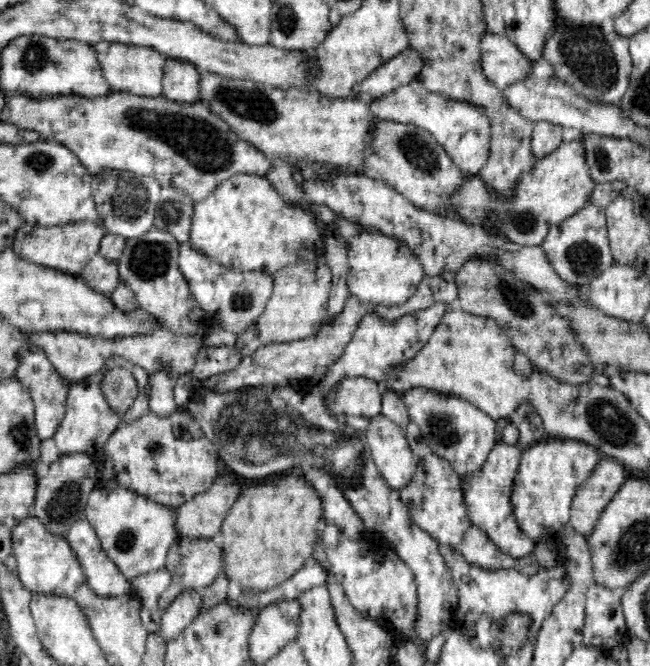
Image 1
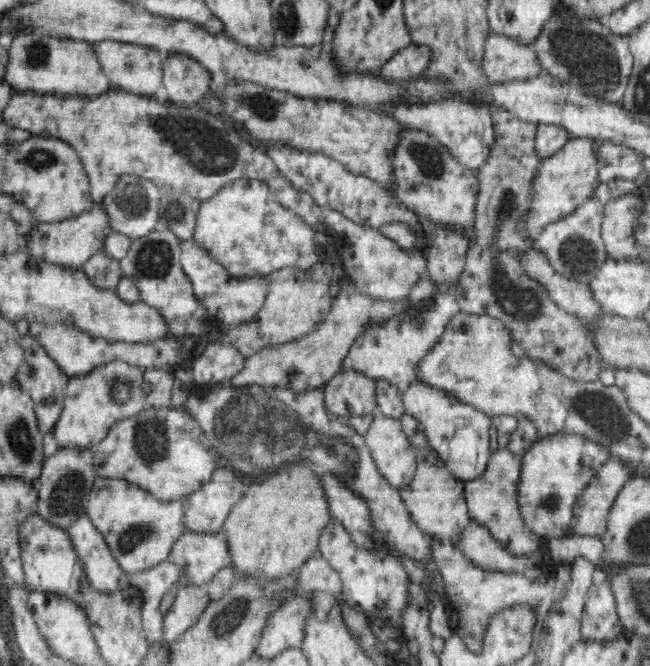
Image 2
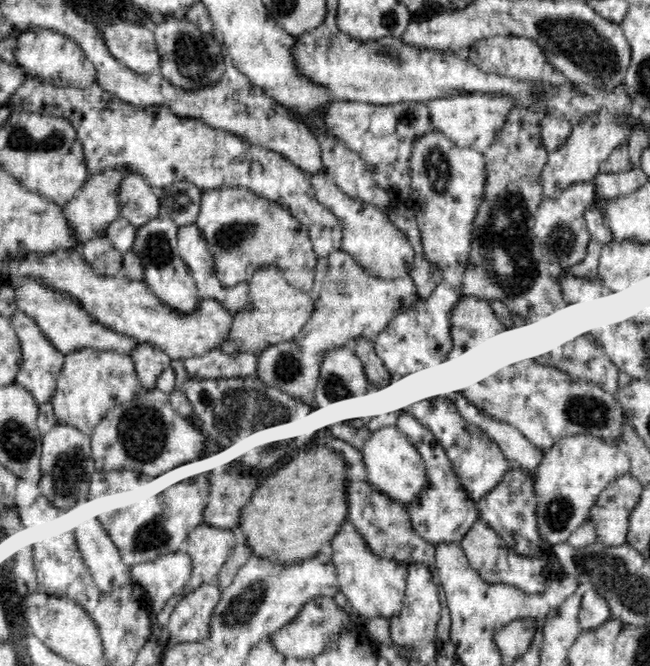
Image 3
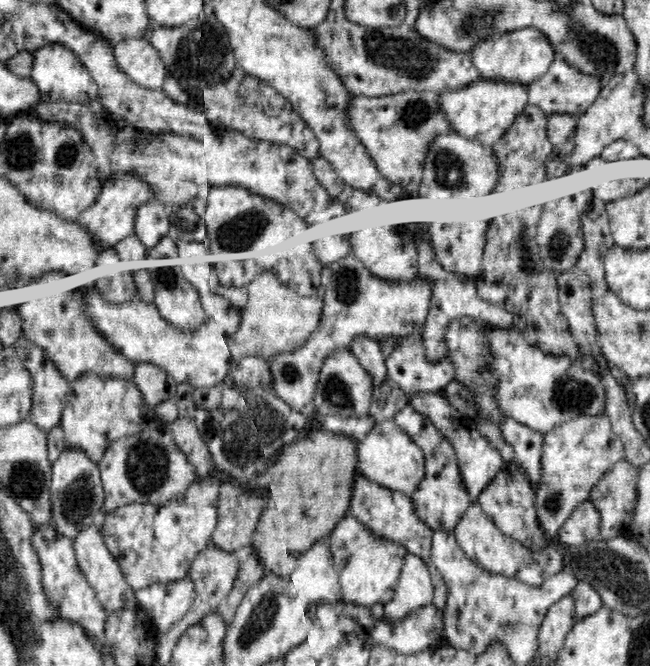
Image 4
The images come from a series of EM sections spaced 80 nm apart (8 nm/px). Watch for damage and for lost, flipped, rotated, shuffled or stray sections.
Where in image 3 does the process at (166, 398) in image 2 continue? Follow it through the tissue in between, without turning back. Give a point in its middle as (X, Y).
(150, 361)

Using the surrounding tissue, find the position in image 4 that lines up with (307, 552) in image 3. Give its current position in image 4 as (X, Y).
(305, 550)

